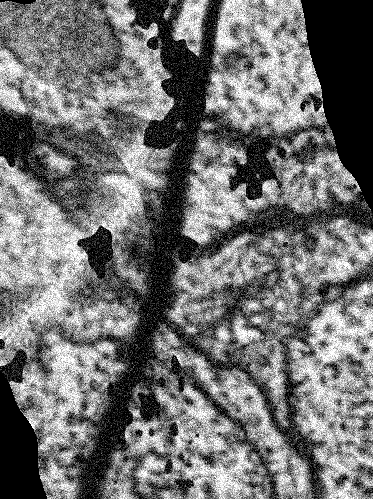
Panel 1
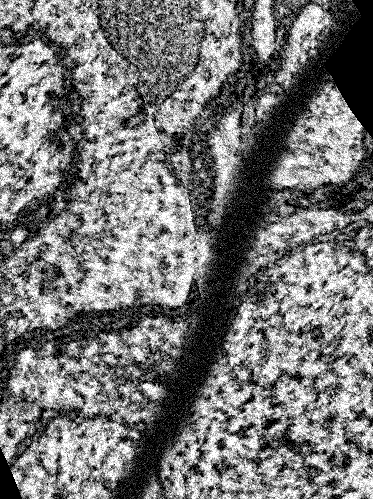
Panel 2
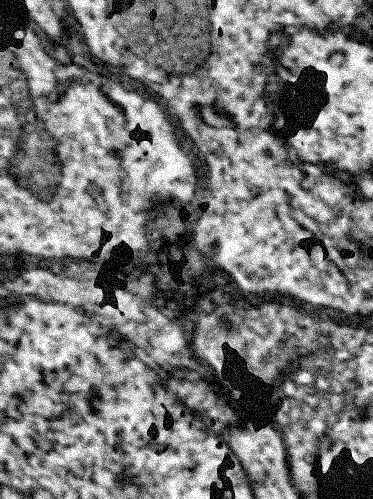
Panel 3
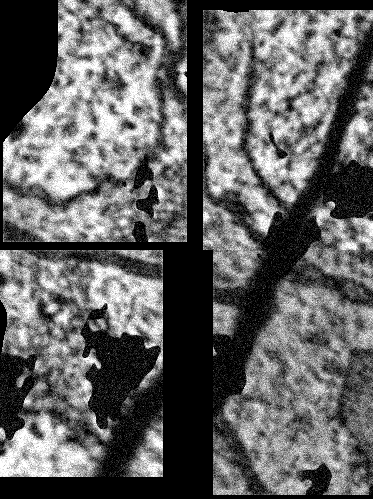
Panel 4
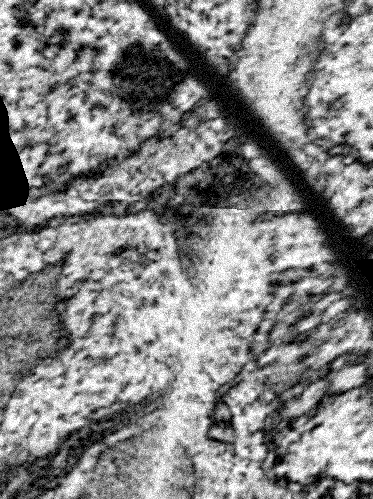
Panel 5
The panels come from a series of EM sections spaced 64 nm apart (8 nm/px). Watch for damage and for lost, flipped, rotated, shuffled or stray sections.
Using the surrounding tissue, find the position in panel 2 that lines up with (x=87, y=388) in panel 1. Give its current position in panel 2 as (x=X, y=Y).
(x=306, y=298)

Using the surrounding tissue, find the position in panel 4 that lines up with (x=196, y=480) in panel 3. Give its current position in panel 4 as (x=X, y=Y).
(x=286, y=91)

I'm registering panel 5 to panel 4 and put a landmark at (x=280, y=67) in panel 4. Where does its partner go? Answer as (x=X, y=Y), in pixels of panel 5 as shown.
(x=214, y=35)

